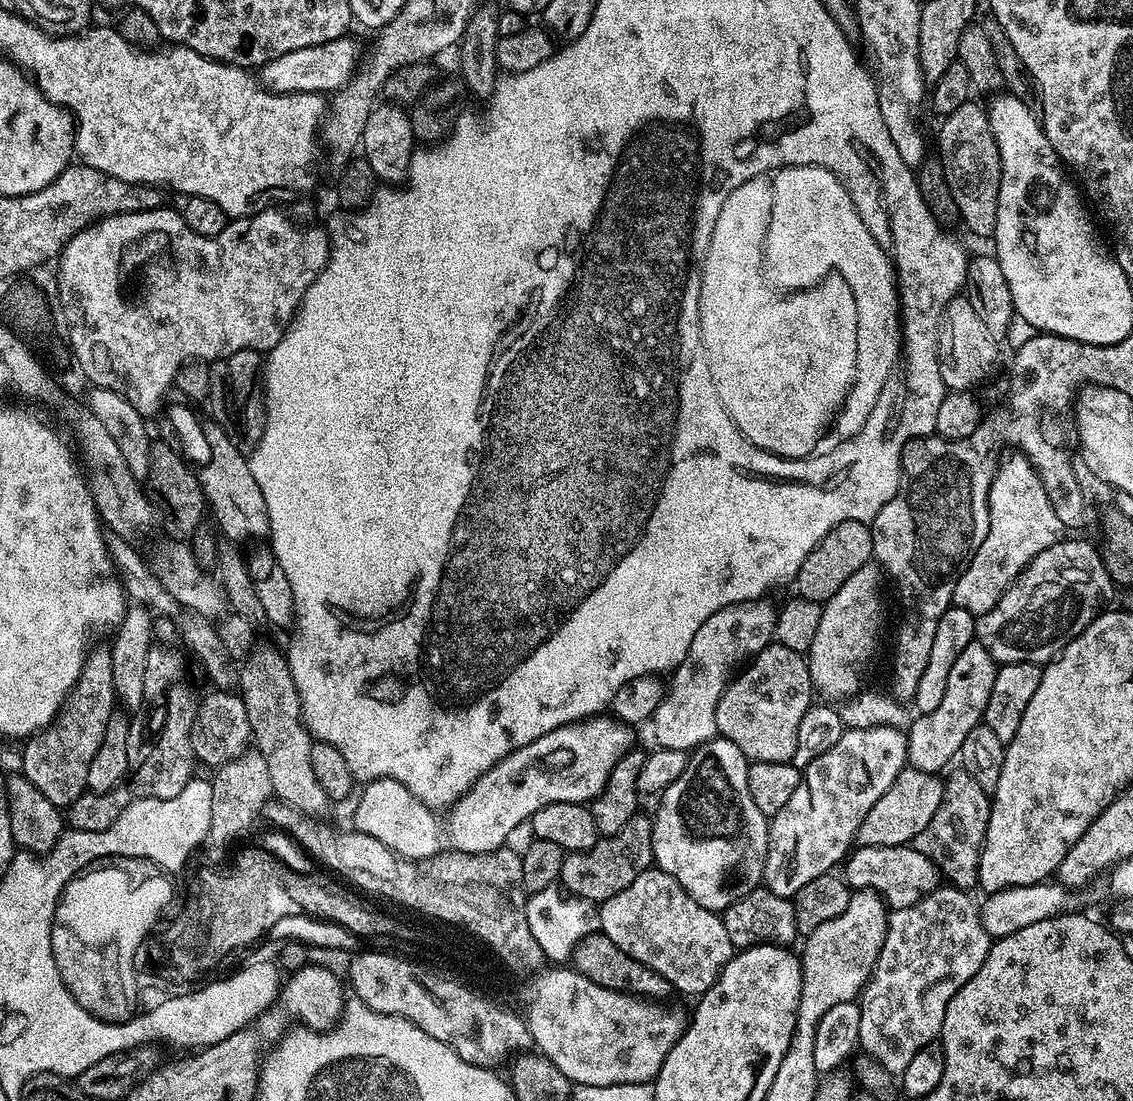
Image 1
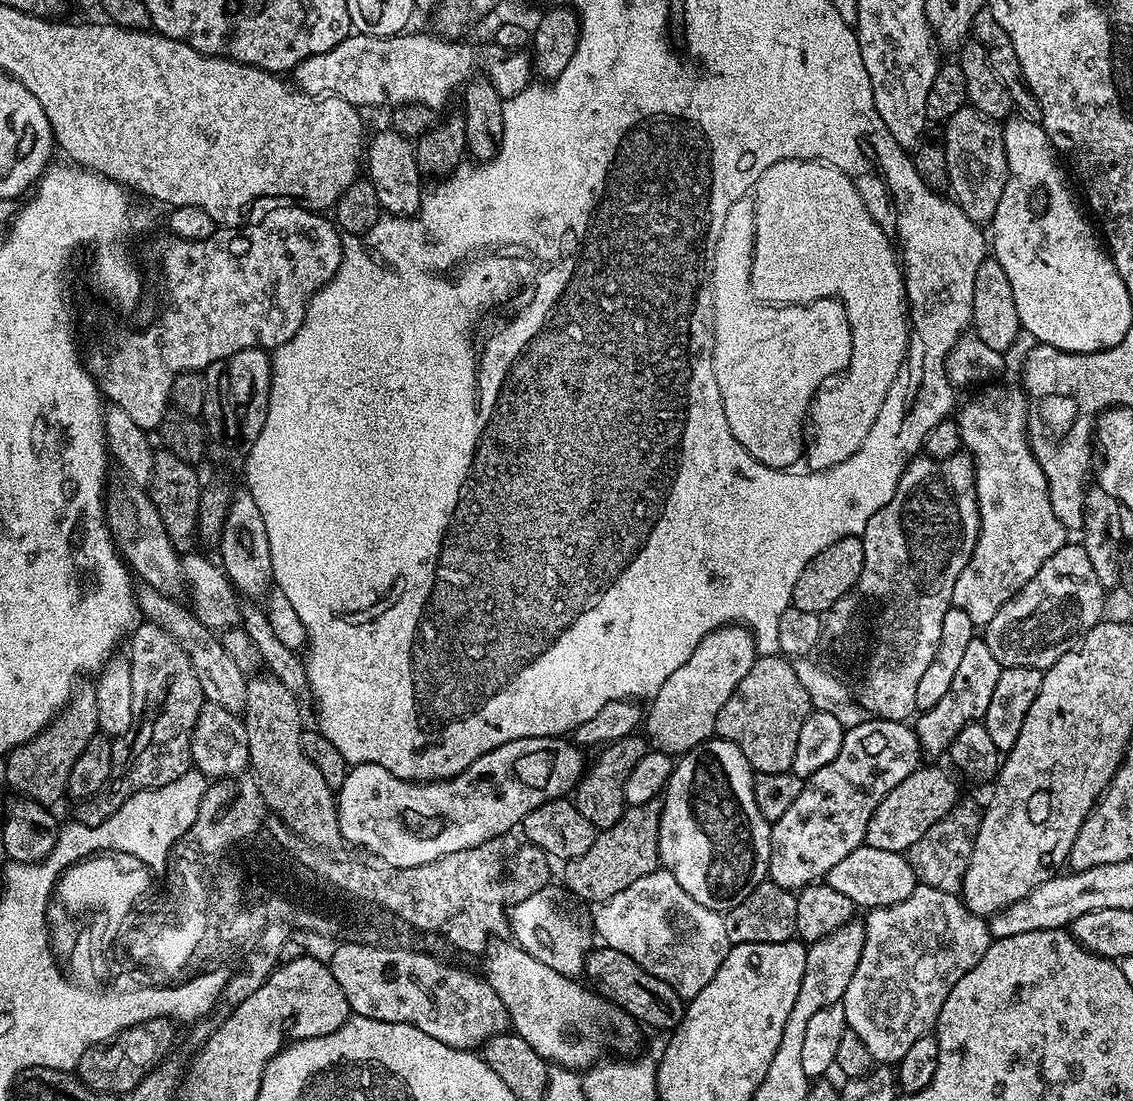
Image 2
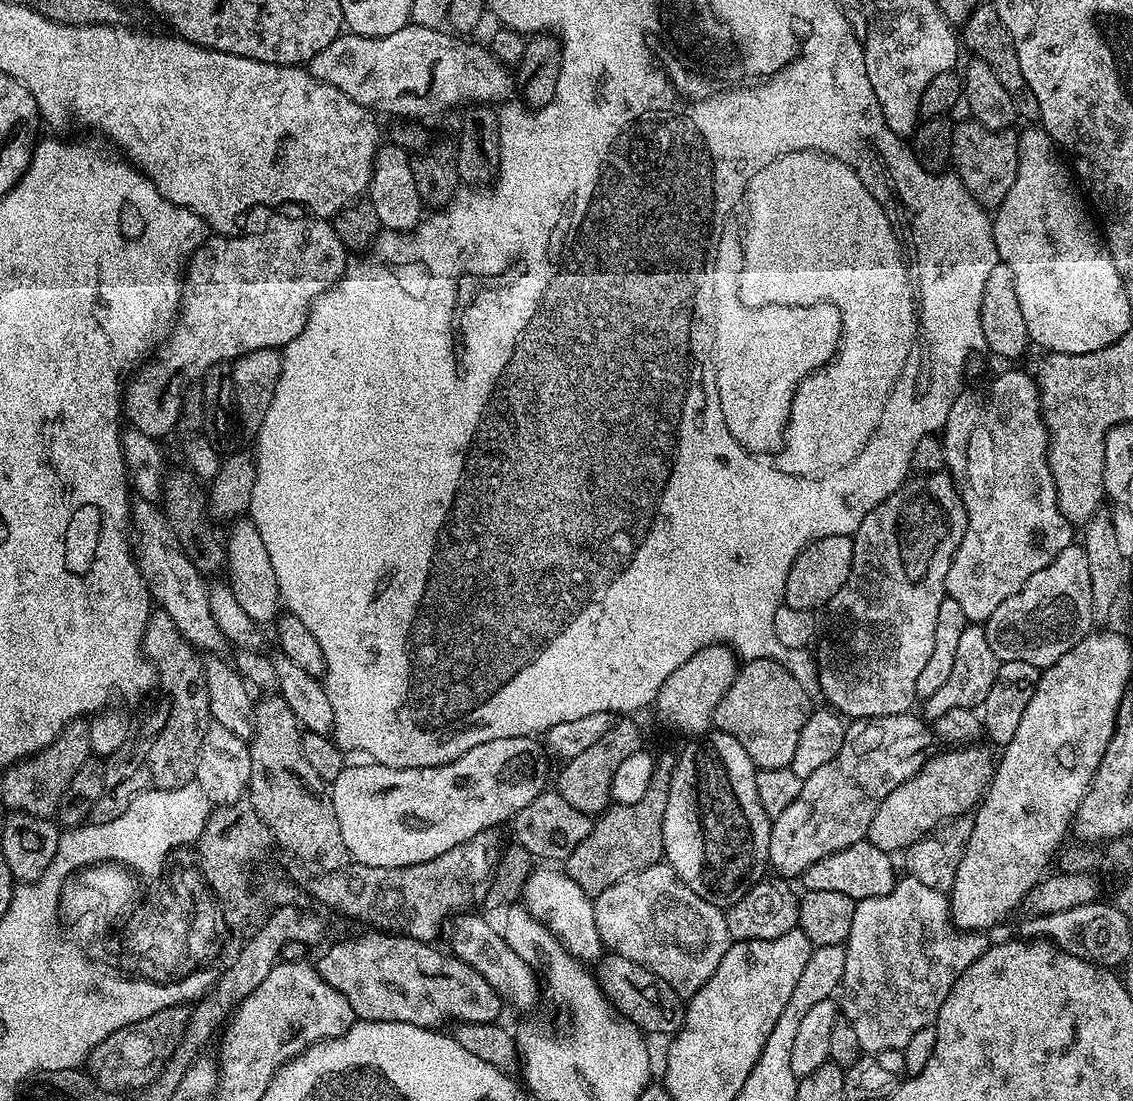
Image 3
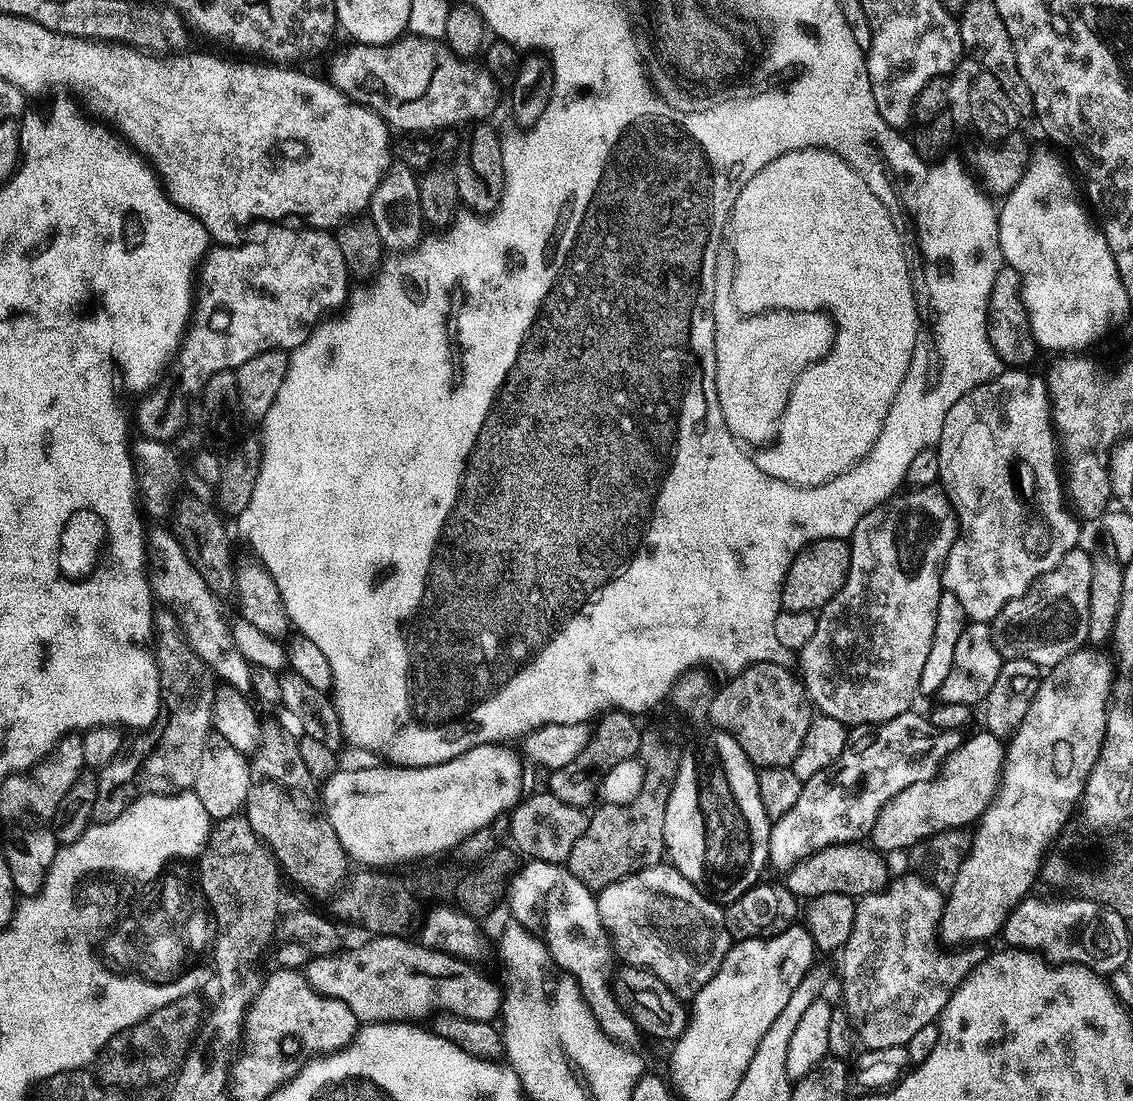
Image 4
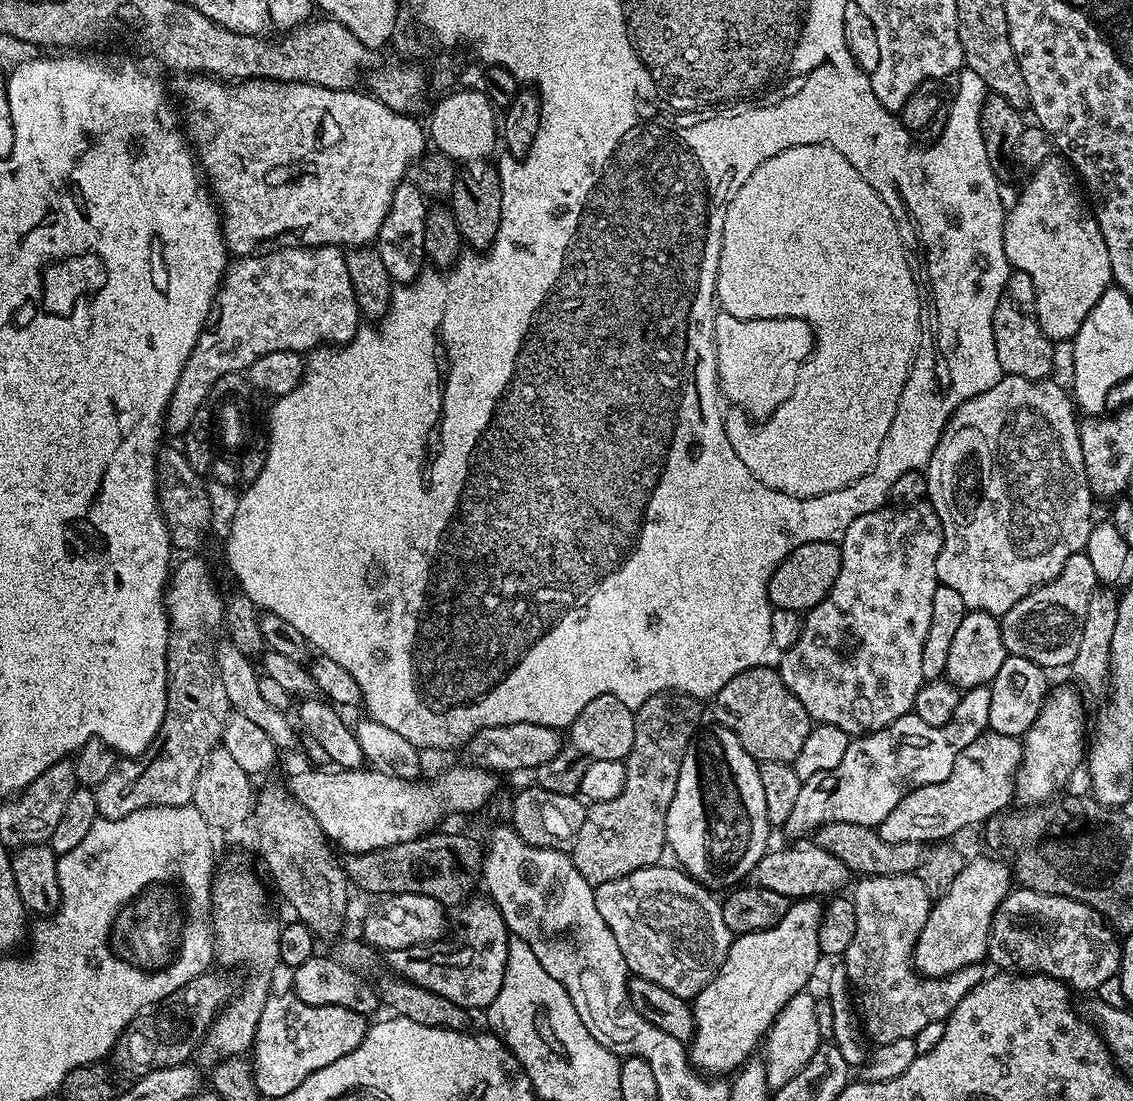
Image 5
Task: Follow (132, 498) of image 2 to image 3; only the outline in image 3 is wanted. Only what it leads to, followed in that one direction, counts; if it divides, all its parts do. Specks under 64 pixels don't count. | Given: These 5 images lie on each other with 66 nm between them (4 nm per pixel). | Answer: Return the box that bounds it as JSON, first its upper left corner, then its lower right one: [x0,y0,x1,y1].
[130,499,226,651]

